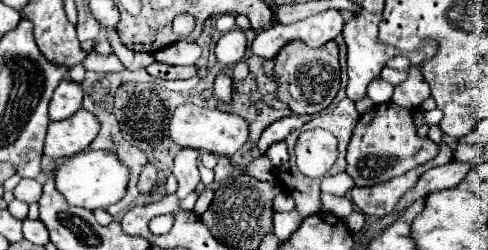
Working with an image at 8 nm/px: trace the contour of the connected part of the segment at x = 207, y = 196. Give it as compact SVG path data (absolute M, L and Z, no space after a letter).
M203 190L203 194L197 198L197 202L195 202L195 208L193 208L193 212L197 214L197 216L201 216L207 208L209 208L209 204L211 204L211 200L213 200L213 192L211 190Z

